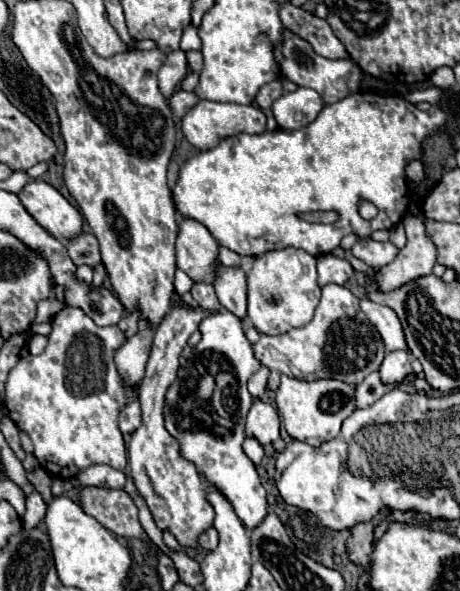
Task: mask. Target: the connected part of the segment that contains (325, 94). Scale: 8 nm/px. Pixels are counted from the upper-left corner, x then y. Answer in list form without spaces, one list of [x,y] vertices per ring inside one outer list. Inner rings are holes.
[[[284,30],[284,42],[276,48],[274,52],[280,68],[282,68],[282,76],[290,82],[294,82],[296,86],[304,86],[304,88],[312,88],[316,90],[322,100],[326,104],[334,104],[338,100],[342,100],[344,96],[348,96],[354,88],[356,92],[360,90],[360,84],[362,84],[362,76],[364,72],[358,68],[358,64],[354,64],[350,58],[342,58],[342,60],[328,60],[324,56],[318,56],[310,44],[306,44],[306,40],[294,36],[290,30]],[[350,74],[350,88],[346,84],[346,78]]]

